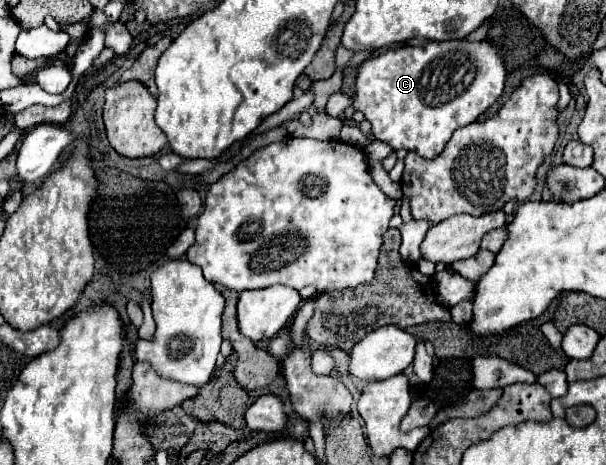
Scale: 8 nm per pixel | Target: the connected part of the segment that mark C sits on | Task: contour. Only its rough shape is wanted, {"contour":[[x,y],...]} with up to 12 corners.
{"contour":[[432,40],[364,60],[354,110],[432,160],[500,98],[494,44]]}

